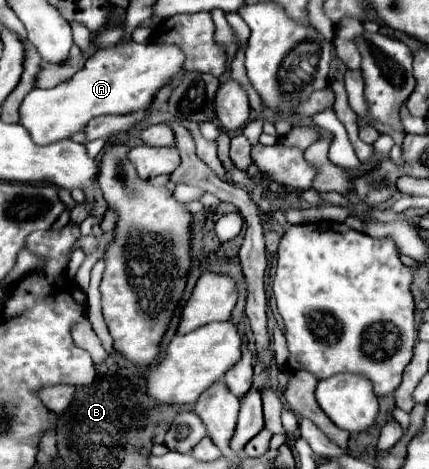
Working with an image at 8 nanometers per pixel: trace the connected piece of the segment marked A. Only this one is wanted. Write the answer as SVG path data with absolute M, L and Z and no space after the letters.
M121 43L117 47L97 49L71 81L63 81L51 89L33 89L21 103L19 125L23 125L35 143L49 145L61 139L71 139L77 131L99 115L125 115L145 111L155 93L183 65L183 53L175 45L153 43Z

